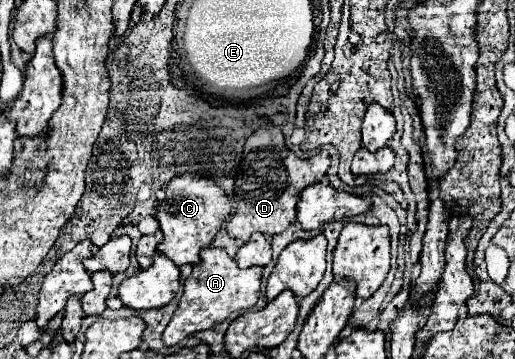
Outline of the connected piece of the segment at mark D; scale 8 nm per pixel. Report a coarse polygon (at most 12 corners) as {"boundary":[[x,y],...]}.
{"boundary":[[279,126],[245,142],[227,234],[247,242],[295,222],[327,150],[301,160]]}

